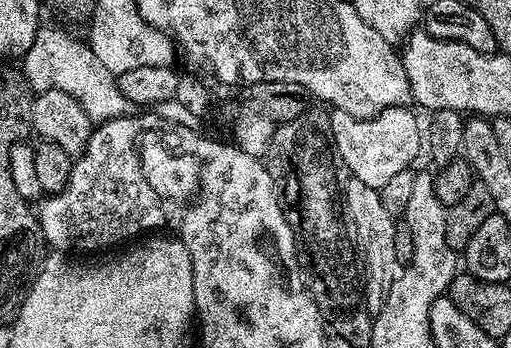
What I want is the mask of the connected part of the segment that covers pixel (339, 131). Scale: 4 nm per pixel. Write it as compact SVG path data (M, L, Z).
M400 105L375 117L353 117L334 109L330 113L330 135L337 160L346 164L347 174L377 190L400 171L411 168L418 152L421 154L424 149L420 127L416 127L415 110Z

